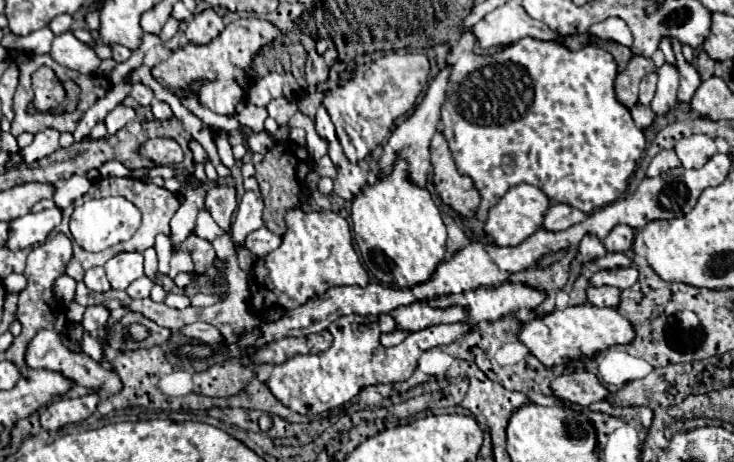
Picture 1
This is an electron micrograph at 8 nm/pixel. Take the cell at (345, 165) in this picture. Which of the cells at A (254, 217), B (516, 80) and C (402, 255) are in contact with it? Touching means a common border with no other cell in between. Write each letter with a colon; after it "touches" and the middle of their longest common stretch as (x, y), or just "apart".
A: apart
B: apart
C: touches (360, 189)

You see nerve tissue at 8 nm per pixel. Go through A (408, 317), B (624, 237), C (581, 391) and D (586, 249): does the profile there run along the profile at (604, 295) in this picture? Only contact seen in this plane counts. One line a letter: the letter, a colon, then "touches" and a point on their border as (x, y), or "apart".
A: apart
B: apart
C: apart
D: apart

